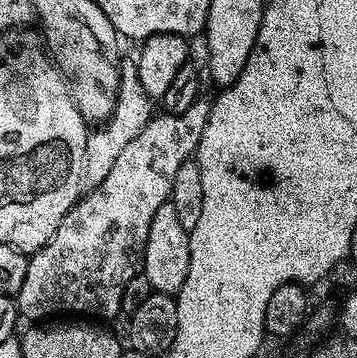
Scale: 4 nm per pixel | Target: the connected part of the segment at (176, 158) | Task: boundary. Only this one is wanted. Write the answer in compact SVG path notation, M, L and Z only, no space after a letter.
M196 100L192 106L185 108L183 114L159 112L151 117L145 128L141 129L141 134L122 149L109 176L87 192L75 209L61 220L55 235L28 257L25 284L21 284L17 295L19 312L24 319L32 318L32 323L39 324L54 319L54 314L73 314L69 316L105 320L103 318L111 318L122 311L121 296L125 292L125 284L129 284L129 280L141 272L145 240L149 236L149 224L153 224L153 215L161 204L170 199L177 168L198 151L201 132L205 132L211 111L211 102L203 101Z

